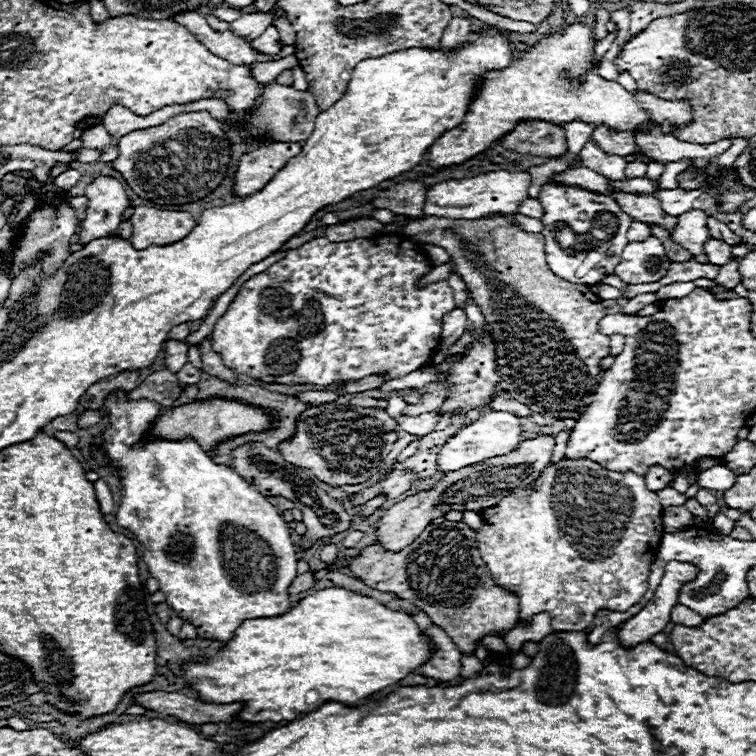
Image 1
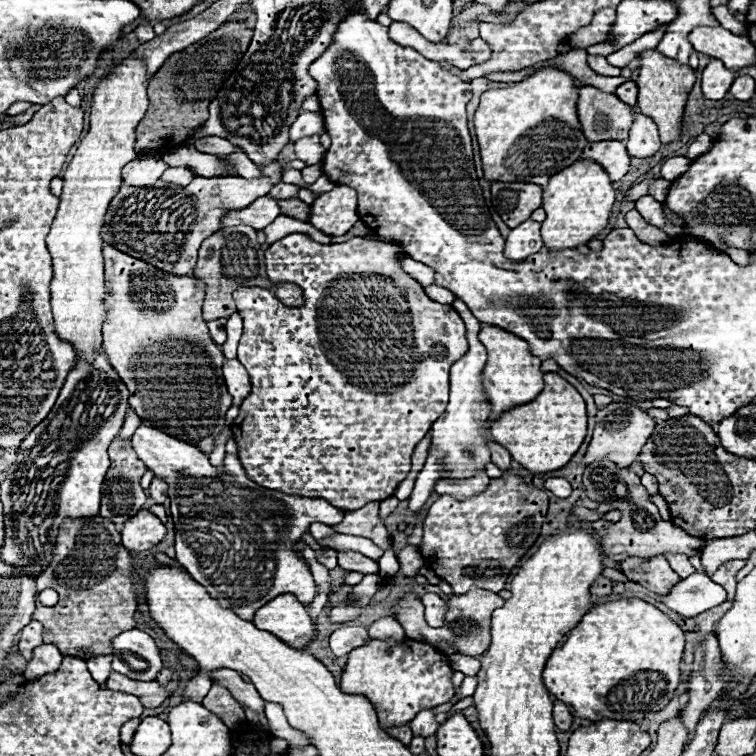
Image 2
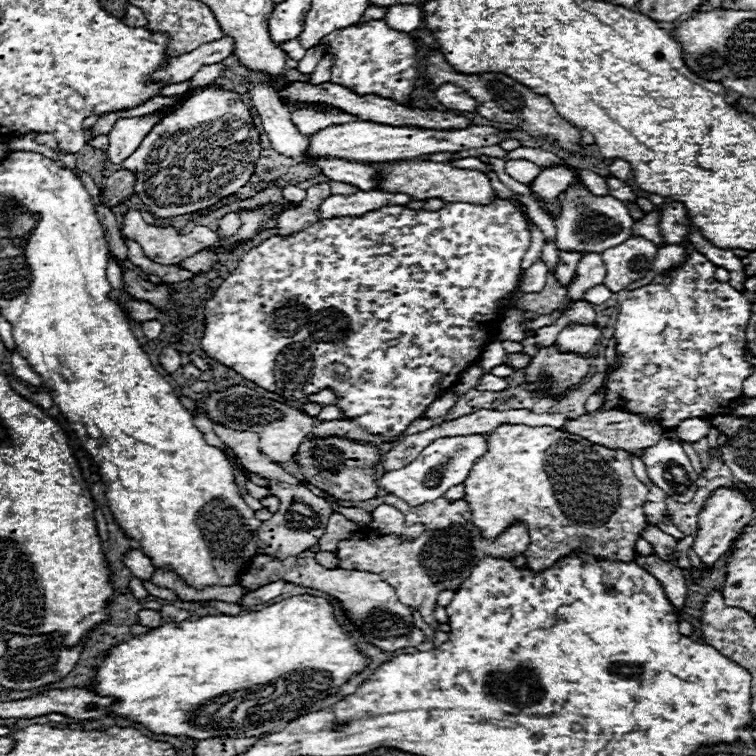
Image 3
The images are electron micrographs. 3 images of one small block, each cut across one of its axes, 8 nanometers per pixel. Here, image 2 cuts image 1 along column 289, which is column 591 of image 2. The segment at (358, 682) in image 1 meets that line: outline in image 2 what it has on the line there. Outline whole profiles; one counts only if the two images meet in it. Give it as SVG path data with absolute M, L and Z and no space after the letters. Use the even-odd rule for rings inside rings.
M638 598L608 602L602 606L594 606L580 620L580 624L566 634L564 642L554 648L542 674L544 684L558 700L568 704L570 712L586 712L586 708L590 708L590 712L606 712L606 692L610 692L614 684L622 684L622 680L630 680L634 672L660 672L668 682L668 690L676 690L680 684L680 662L682 662L684 644L686 644L684 630L674 620L670 620L664 612L660 612L656 606Z

